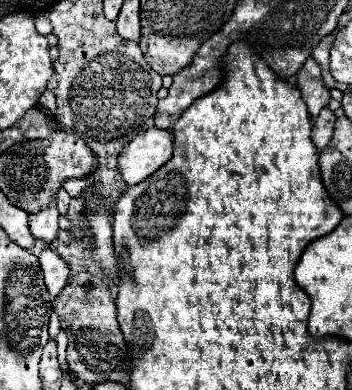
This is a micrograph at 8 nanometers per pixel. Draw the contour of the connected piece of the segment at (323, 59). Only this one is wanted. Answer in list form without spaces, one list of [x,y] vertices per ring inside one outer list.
[[[328,34],[328,36],[324,36],[324,38],[320,40],[320,44],[318,44],[318,46],[312,50],[312,58],[314,58],[314,60],[320,64],[320,68],[322,68],[322,80],[328,89],[333,89],[329,88],[329,82],[333,81],[333,78],[330,74],[328,58],[330,58],[330,48],[332,48],[332,42],[334,42],[334,38],[336,38],[334,34]]]

